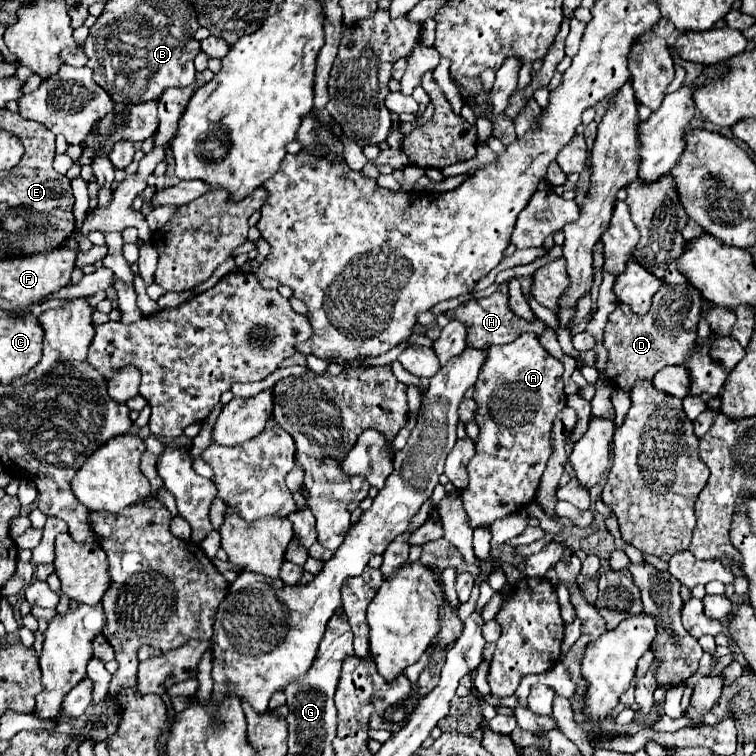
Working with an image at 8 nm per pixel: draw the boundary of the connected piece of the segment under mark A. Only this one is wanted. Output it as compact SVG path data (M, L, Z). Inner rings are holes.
M525 332L517 340L505 346L491 346L487 352L487 360L479 372L479 380L475 384L475 398L479 404L477 424L479 424L479 440L475 444L477 454L467 464L469 470L469 486L461 494L463 508L469 518L469 526L475 530L477 526L489 526L493 520L505 518L535 500L541 474L551 456L551 426L557 416L567 406L567 396L563 392L563 364L551 356L539 342L537 336Z

